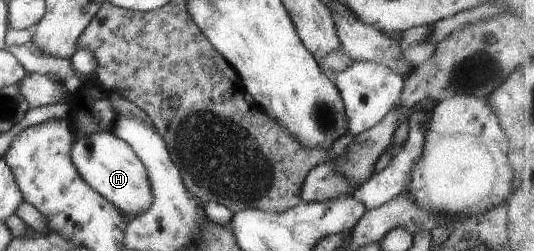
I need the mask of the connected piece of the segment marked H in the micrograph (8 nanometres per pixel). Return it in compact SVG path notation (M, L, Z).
M99 131L76 137L70 146L69 158L78 177L128 218L134 218L150 207L152 198L144 166L136 154L110 132Z

